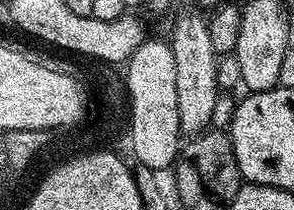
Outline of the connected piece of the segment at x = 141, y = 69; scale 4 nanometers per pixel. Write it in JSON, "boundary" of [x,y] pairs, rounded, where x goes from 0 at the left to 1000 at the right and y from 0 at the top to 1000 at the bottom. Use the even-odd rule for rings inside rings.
{"boundary":[[[497,181],[446,257],[418,338],[418,419],[432,443],[439,705],[476,795],[585,805],[622,700],[609,581],[609,481],[595,433],[595,257],[571,186]]]}

